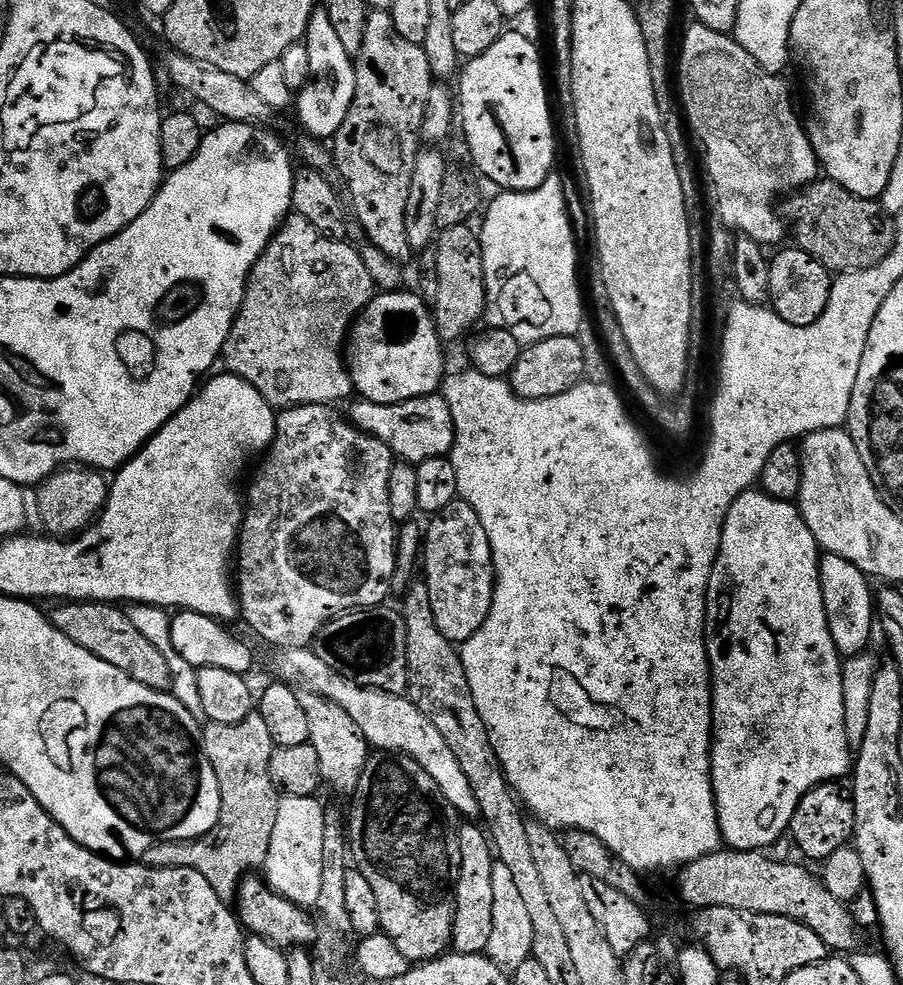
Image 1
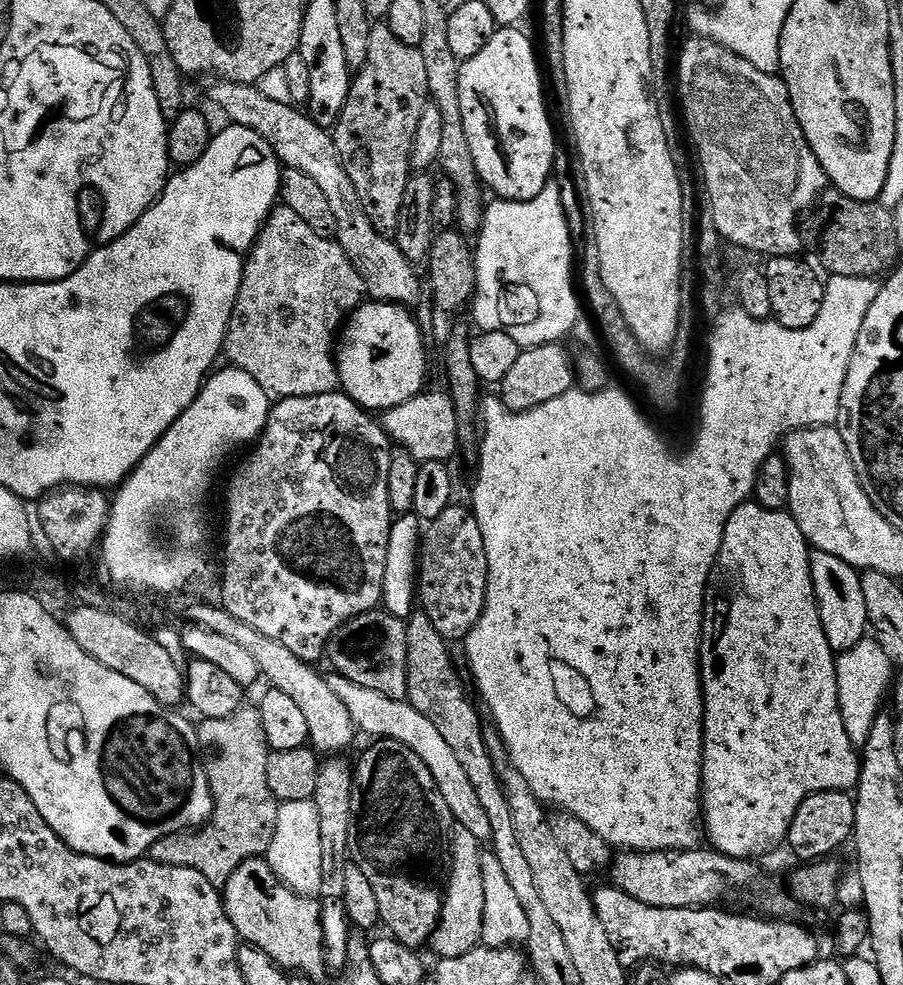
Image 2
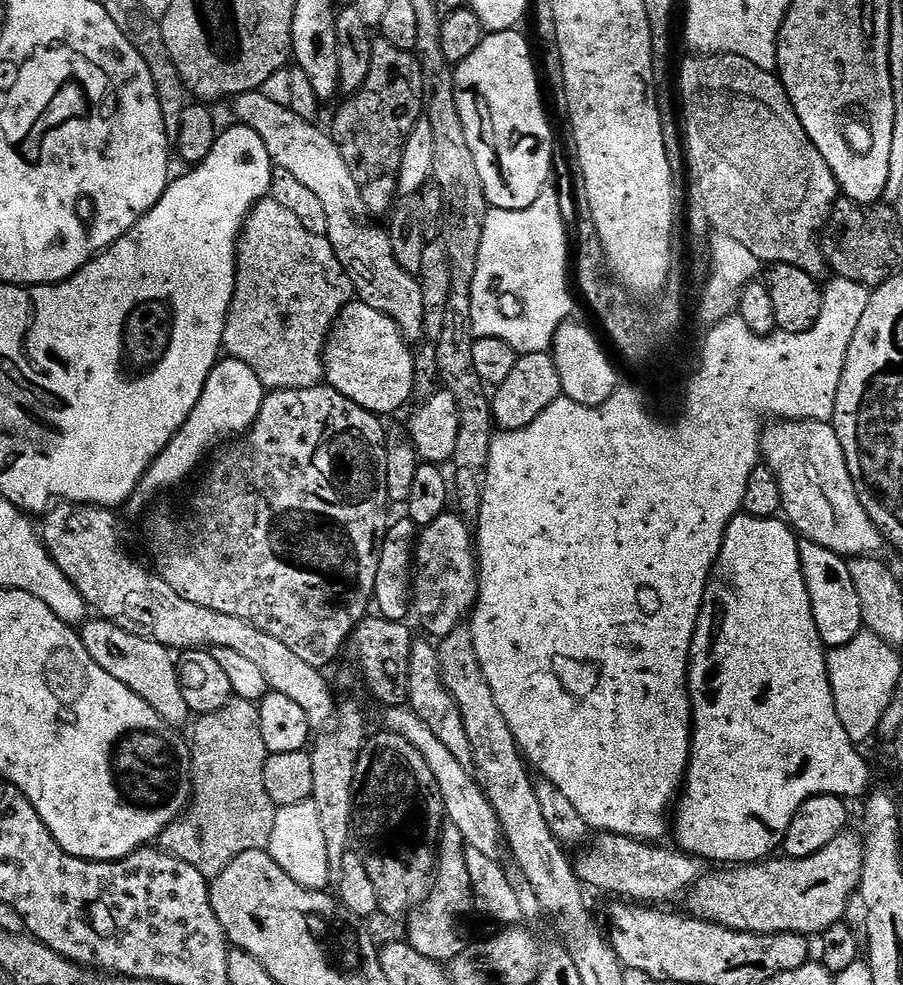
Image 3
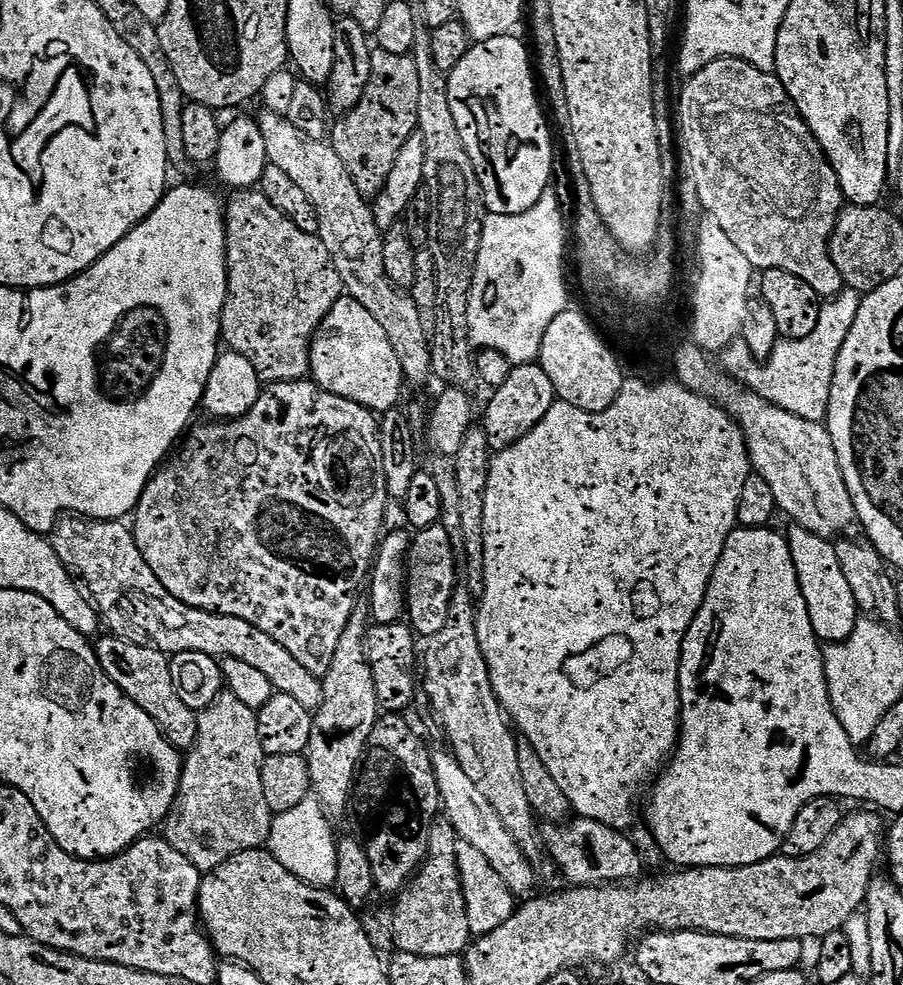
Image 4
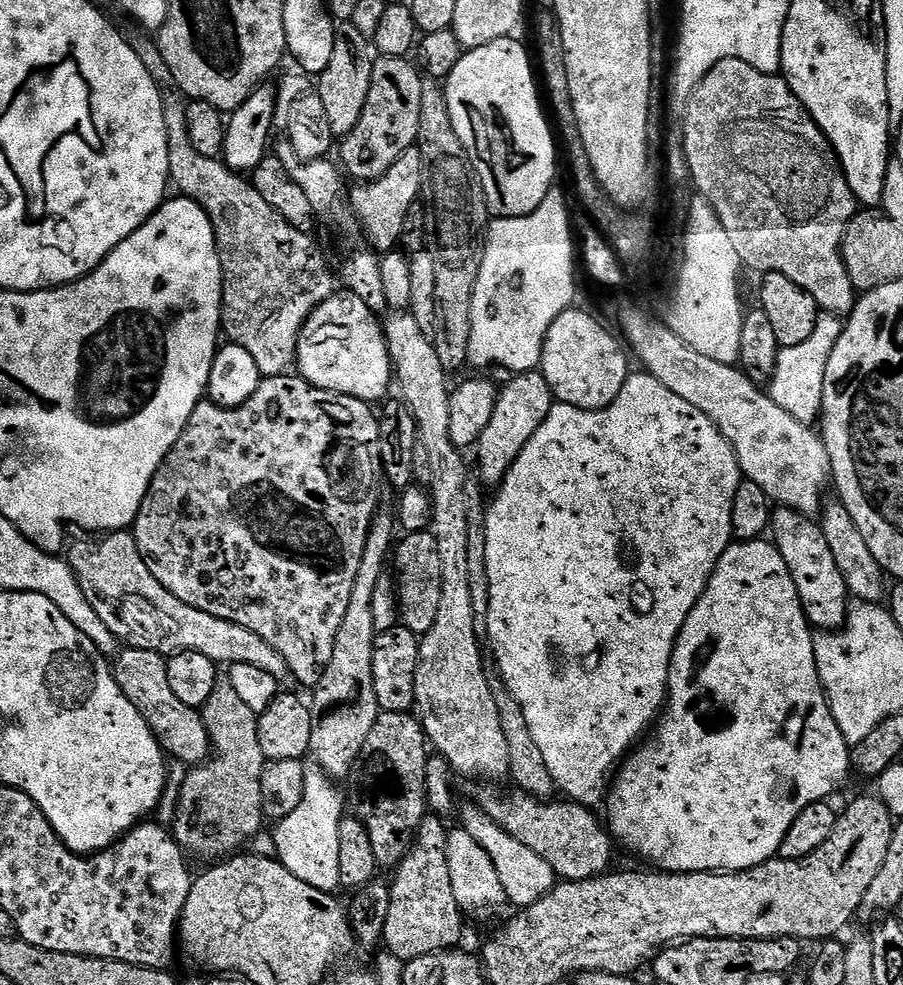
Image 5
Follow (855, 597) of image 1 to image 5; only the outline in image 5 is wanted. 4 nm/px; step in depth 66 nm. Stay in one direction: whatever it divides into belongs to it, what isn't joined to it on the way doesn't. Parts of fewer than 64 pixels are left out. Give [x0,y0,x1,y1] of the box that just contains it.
[771,507,850,630]

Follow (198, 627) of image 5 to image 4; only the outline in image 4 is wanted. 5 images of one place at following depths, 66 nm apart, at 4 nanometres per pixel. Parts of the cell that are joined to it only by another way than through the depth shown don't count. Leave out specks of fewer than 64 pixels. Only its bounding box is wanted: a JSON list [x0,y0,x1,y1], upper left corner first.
[50,514,324,710]

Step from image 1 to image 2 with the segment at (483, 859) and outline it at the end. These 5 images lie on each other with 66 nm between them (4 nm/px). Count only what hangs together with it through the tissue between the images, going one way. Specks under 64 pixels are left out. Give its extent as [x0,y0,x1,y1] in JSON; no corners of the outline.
[430,824,486,960]

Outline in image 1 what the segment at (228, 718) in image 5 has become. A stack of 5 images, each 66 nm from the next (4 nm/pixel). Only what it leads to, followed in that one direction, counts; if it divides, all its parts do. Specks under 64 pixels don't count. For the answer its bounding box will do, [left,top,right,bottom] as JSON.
[143,714,281,902]

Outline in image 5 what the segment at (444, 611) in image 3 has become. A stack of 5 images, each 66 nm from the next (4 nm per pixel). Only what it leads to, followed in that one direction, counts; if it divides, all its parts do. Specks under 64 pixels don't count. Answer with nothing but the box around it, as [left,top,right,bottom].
[394,530,442,638]

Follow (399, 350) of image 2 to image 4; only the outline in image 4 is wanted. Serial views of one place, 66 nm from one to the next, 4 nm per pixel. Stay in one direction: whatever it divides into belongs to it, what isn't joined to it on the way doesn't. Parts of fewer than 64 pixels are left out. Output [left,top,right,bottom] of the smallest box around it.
[310,294,406,414]

